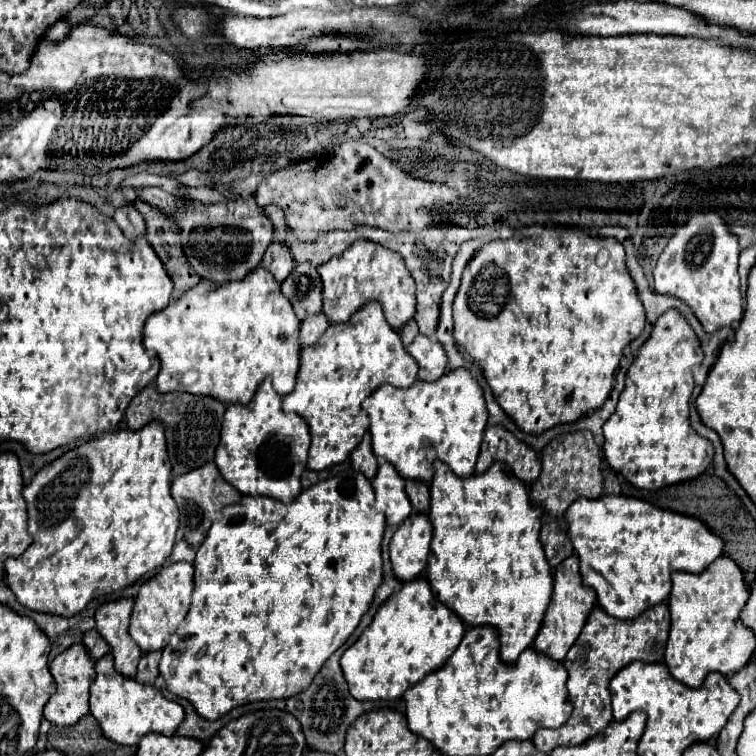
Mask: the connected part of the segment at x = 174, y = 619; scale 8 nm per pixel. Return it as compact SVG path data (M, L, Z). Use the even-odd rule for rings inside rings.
M185 561L163 567L153 579L141 585L139 595L135 599L133 613L131 613L129 633L143 653L159 651L167 645L167 639L175 633L179 623L187 617L191 591L193 591L193 565Z

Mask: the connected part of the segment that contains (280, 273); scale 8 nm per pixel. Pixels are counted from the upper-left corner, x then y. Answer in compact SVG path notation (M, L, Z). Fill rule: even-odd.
M271 243L263 255L263 269L271 271L271 275L281 283L285 281L285 277L291 273L291 269L295 267L293 265L293 259L289 255L289 251L281 245L281 243Z

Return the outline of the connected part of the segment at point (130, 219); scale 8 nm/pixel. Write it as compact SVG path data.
M121 207L115 211L113 215L115 223L121 227L121 231L125 233L127 239L137 239L137 237L143 237L145 235L145 221L141 217L141 213L135 209L135 207Z

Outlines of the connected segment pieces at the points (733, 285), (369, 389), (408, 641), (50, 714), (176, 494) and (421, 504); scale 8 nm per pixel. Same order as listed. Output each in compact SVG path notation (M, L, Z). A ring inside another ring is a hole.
M693 213L687 225L679 227L667 243L653 269L653 289L661 295L681 299L699 319L707 333L741 321L743 297L739 291L739 241L729 233L717 213Z
M367 303L347 323L329 325L327 331L321 335L321 339L315 345L305 347L301 351L297 385L295 385L293 393L289 393L283 399L283 411L301 415L309 425L311 449L309 449L307 469L321 471L321 469L327 469L331 465L343 463L351 455L351 451L359 445L359 441L363 439L363 435L367 431L367 417L361 411L361 403L367 395L371 395L377 387L381 387L385 383L405 389L415 379L417 379L415 359L411 355L407 355L399 333L387 325L387 321L383 317L383 309L379 303Z
M425 579L403 583L399 593L379 607L373 623L341 657L343 677L351 695L359 701L399 699L409 687L439 669L451 657L455 647L461 643L463 633L463 621L443 607L443 603L435 601Z
M75 643L75 647L69 647L67 651L59 653L51 663L49 671L53 679L57 681L57 693L47 701L45 705L45 719L59 727L75 725L83 715L89 713L89 687L95 679L95 661L89 659L83 643Z
M211 461L195 471L189 471L187 475L175 477L171 483L171 497L175 499L181 515L177 539L183 539L189 547L199 547L207 535L207 529L213 525L213 521L219 519L221 509L231 503L239 503L241 493L221 477L221 473L217 471L217 465Z
M407 481L405 491L407 491L407 497L413 505L413 511L427 513L427 509L429 509L429 485L421 483L421 481Z

